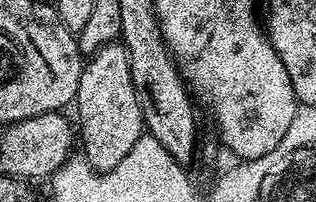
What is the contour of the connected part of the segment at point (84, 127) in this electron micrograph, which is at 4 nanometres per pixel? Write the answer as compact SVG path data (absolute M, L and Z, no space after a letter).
M116 41L105 45L84 62L79 88L75 94L74 110L79 110L77 135L81 140L82 154L95 171L113 169L143 134L143 114L133 89L133 73L129 69L127 48Z

